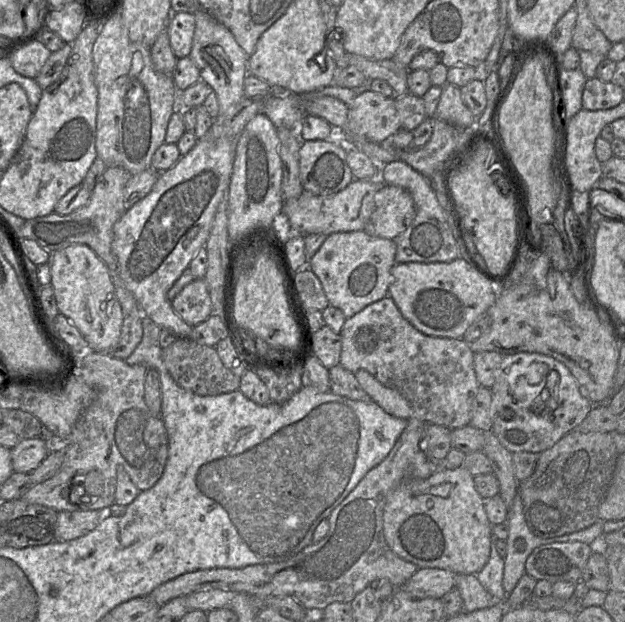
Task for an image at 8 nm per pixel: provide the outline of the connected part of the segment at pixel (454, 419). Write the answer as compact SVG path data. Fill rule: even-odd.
M389 295L346 318L340 336L339 364L354 374L365 370L400 392L411 407L411 417L451 430L469 425L472 404L481 385L474 371L474 353L462 338L423 334L403 317Z

